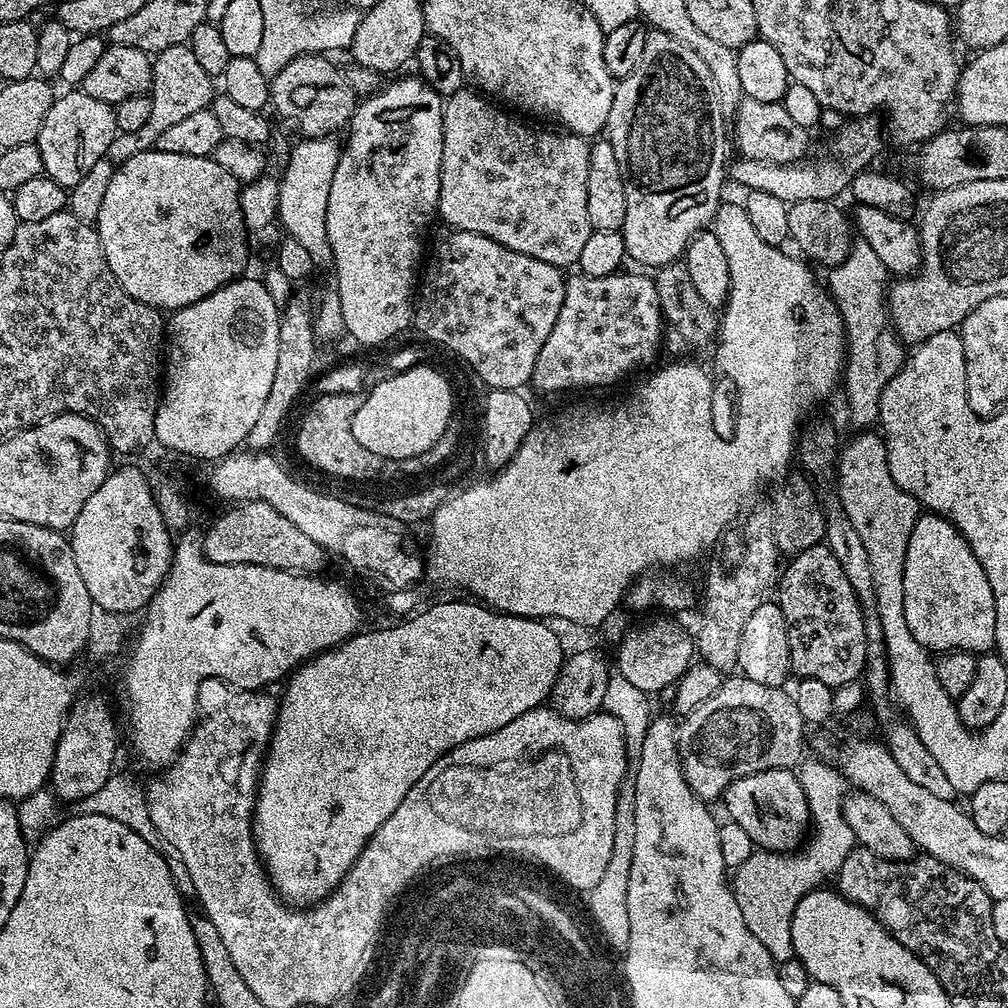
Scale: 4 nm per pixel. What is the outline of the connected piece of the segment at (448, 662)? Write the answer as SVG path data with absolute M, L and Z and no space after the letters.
M463 599L444 600L425 612L417 611L411 618L401 619L404 620L401 624L392 624L389 628L376 628L373 632L361 630L349 640L343 640L336 647L313 656L287 677L283 685L284 697L281 695L278 700L272 739L268 741L268 751L260 770L256 809L252 812L252 837L256 840L256 852L277 896L285 904L301 909L325 900L334 889L340 887L378 826L382 826L382 822L386 822L386 818L390 818L390 814L402 806L402 798L406 798L410 786L414 786L414 782L418 782L418 778L422 778L422 774L426 774L426 770L430 770L438 758L462 746L462 742L485 736L494 730L502 730L502 726L541 707L551 697L552 687L566 659L560 636L552 629L555 627L542 620L531 620L529 616L508 616L505 612L495 611L479 602Z

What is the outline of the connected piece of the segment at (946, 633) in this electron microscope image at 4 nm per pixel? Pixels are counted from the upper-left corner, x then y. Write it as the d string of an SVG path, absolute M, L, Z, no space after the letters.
M921 514L917 518L917 522L913 527L913 532L909 536L908 545L906 546L904 576L903 597L905 598L906 626L910 626L910 634L914 634L914 638L922 647L927 648L929 653L943 654L946 652L970 652L973 654L988 654L995 649L996 607L994 606L994 590L990 590L990 582L986 578L986 570L982 570L978 558L974 558L974 550L966 542L966 538L962 538L962 534L956 528L955 524L952 524L949 520L944 519L944 517L935 514Z

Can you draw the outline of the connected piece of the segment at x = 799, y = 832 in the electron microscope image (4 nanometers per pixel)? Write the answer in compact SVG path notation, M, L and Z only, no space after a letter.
M791 768L778 770L762 770L758 774L750 774L746 778L738 778L725 790L722 804L728 807L727 819L742 826L750 834L757 849L765 852L789 853L799 849L805 843L810 832L810 817L806 794L800 785L800 777Z

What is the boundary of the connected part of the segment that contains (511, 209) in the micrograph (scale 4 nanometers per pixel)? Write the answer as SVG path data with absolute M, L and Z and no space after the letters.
M461 90L444 100L439 219L441 216L449 229L482 234L518 254L538 258L555 268L564 270L567 264L575 265L582 254L582 245L594 230L590 226L590 214L586 214L589 141L575 134L559 136L556 132L527 128L522 121L515 120L520 118L487 102L492 103L476 90Z

